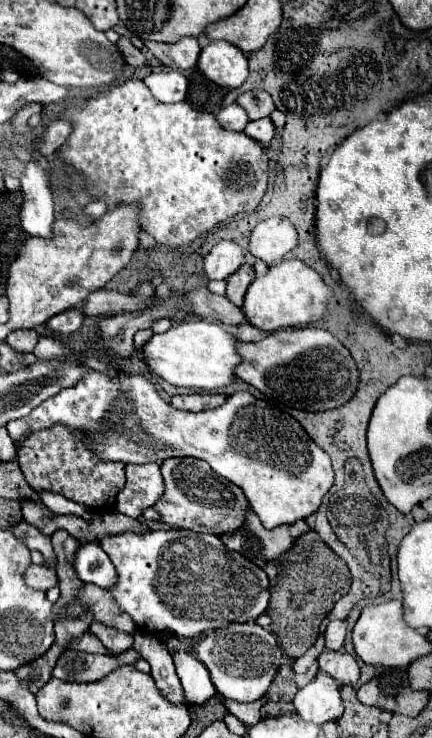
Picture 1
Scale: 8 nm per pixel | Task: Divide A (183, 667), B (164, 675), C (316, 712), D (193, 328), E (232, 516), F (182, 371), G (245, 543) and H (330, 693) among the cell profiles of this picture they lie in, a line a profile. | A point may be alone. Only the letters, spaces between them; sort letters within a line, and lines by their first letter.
A
B
C H
D F
E
G

